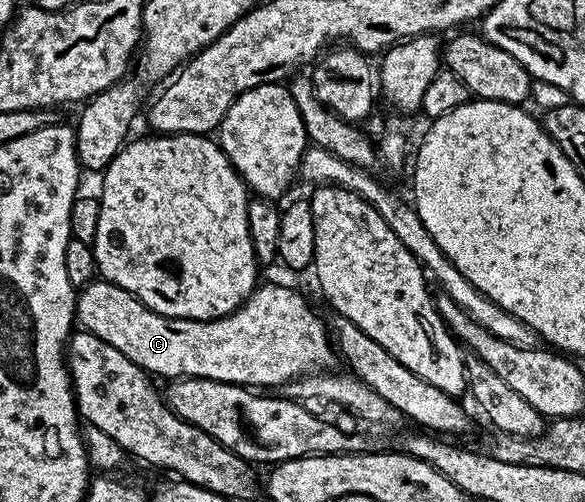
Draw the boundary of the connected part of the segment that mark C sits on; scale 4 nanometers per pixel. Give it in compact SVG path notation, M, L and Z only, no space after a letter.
M94 280L84 287L77 296L77 316L76 321L81 322L88 333L99 336L99 340L103 340L107 344L111 344L111 348L119 348L119 352L123 352L123 356L127 356L127 360L131 360L135 364L139 364L139 368L143 368L150 375L156 376L158 379L176 380L179 378L206 378L207 380L215 380L216 382L229 382L232 386L243 386L246 388L269 388L265 386L281 386L293 381L295 378L304 378L306 374L314 372L325 372L330 369L329 366L333 362L333 354L335 358L335 346L331 341L330 331L327 329L327 322L324 322L319 315L313 311L313 306L300 294L297 290L292 290L289 286L276 286L275 283L269 282L258 285L249 294L249 298L243 303L238 310L232 310L227 316L222 318L212 318L204 322L203 320L191 320L190 318L165 318L159 312L155 312L151 308L147 308L141 301L131 292L127 292L123 288L119 288L115 284L104 280Z

